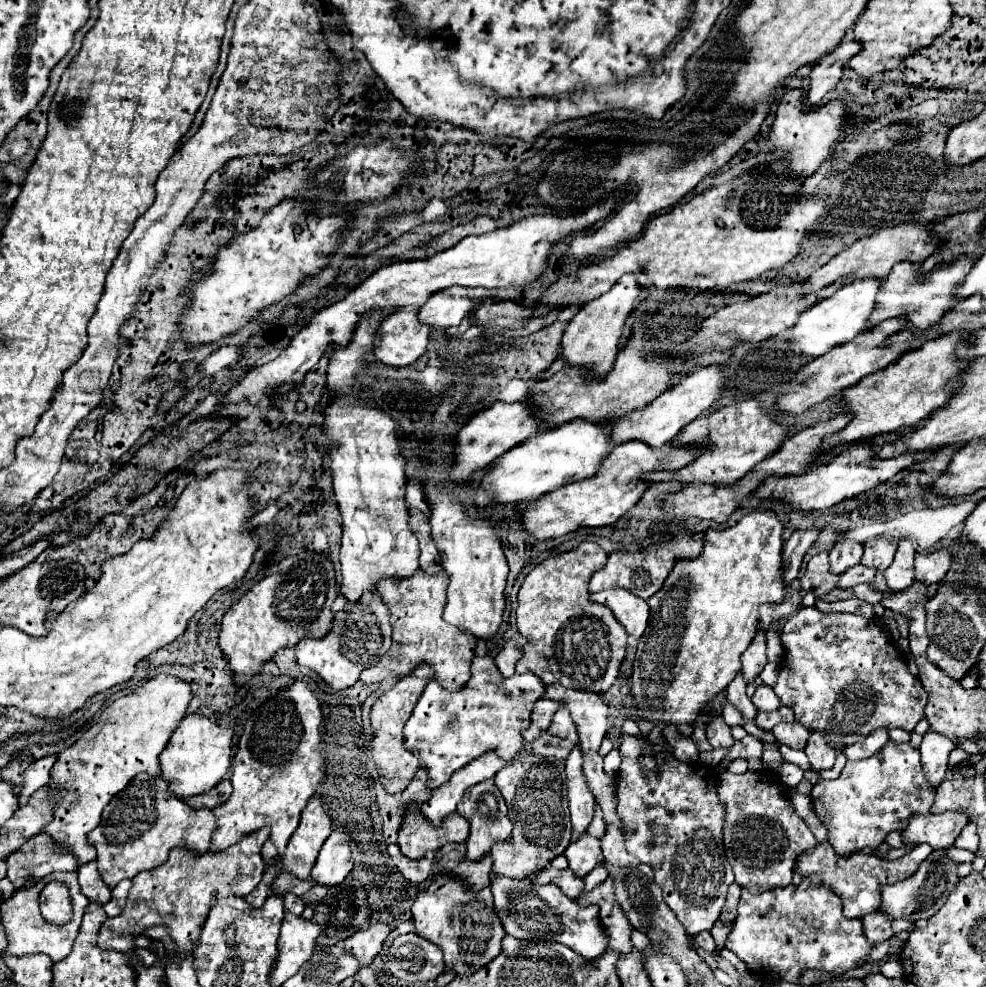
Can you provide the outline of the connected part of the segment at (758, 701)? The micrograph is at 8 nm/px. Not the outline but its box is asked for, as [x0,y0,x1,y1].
[753,684,781,710]

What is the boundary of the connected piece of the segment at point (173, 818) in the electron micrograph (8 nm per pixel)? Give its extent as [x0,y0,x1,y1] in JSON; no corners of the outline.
[89,774,215,888]

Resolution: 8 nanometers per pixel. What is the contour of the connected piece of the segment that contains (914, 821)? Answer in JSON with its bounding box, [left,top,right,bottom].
[903,812,969,848]

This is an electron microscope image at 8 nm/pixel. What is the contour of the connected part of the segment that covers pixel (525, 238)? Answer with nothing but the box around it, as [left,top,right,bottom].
[223,198,619,428]

